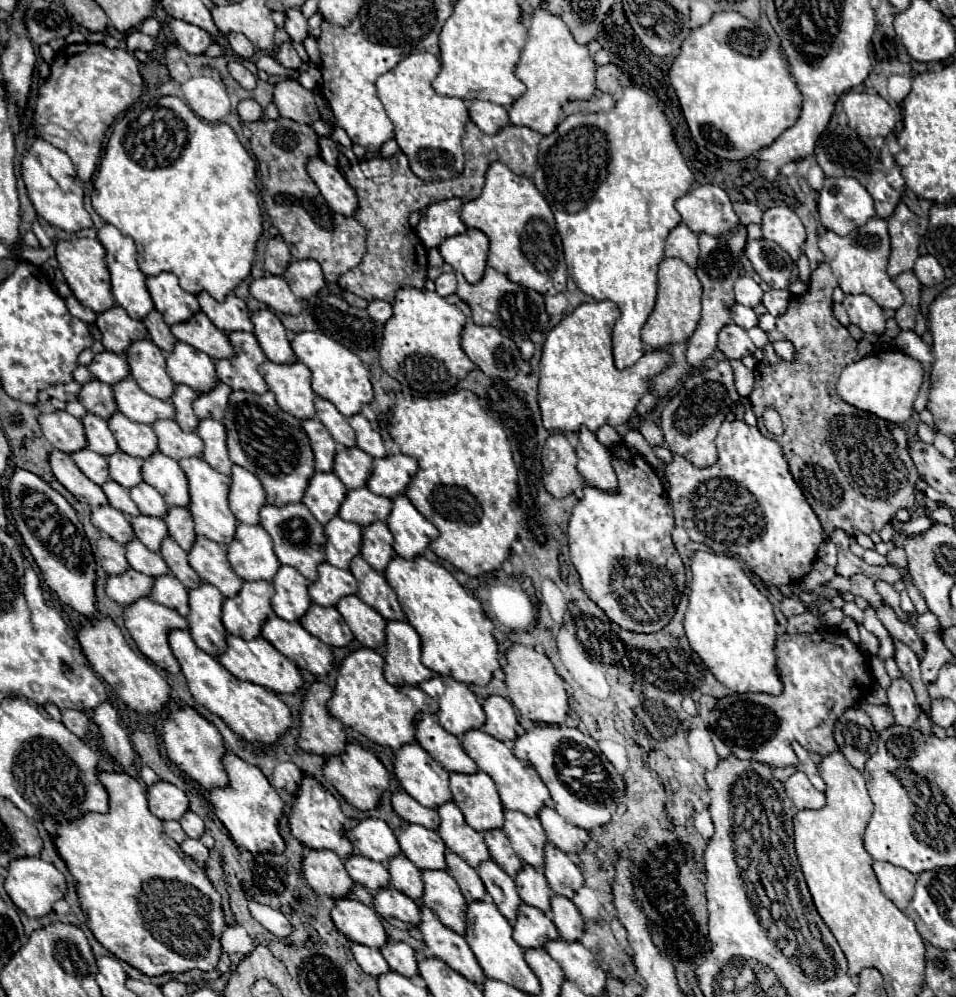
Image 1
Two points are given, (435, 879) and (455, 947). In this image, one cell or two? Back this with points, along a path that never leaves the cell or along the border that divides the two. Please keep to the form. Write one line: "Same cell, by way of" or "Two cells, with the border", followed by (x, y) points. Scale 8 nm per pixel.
Two cells, with the border (420, 900), (423, 901), (427, 908), (430, 908), (437, 914), (439, 920), (447, 928), (457, 932), (457, 934), (464, 935)

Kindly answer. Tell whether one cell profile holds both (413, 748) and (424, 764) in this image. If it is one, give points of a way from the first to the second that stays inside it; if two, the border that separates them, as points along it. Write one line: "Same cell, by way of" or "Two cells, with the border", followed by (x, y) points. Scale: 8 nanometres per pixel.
Same cell, by way of (416, 758)

